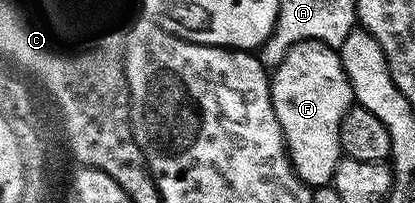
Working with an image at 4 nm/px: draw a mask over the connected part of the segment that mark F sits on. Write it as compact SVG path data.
M300 41L287 49L280 64L273 66L269 78L272 111L276 111L276 123L280 123L286 153L296 175L304 185L329 186L344 156L340 147L340 123L355 104L342 60L322 41Z

